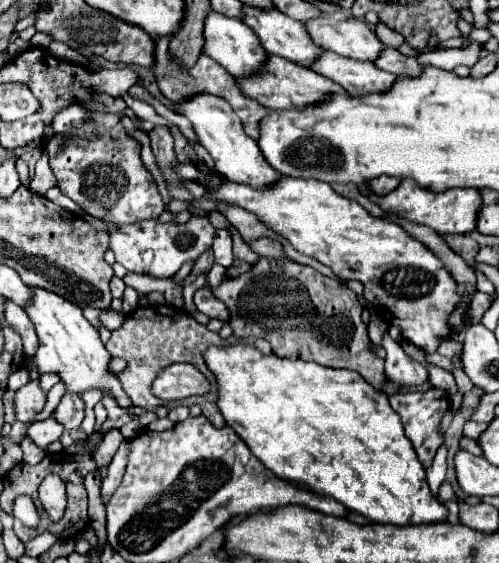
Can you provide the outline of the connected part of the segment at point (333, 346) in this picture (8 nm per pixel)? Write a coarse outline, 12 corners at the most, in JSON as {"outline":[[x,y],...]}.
{"outline":[[259,258],[213,294],[233,336],[385,388],[341,282]]}

